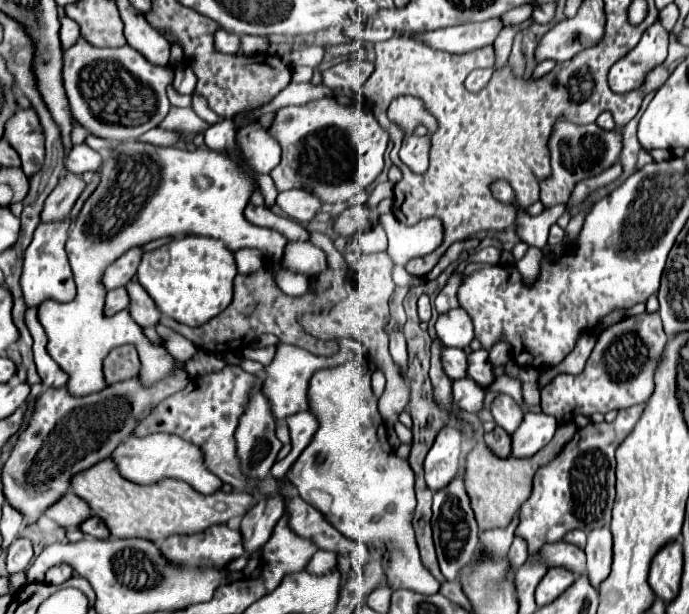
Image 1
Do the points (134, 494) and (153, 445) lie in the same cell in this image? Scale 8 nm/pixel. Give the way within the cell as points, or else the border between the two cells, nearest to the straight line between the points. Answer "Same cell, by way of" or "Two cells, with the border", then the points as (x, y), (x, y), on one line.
Two cells, with the border (111, 456), (117, 464), (119, 473), (125, 479), (136, 484), (151, 485), (151, 483), (156, 483), (161, 479), (175, 478), (185, 481), (195, 490)

